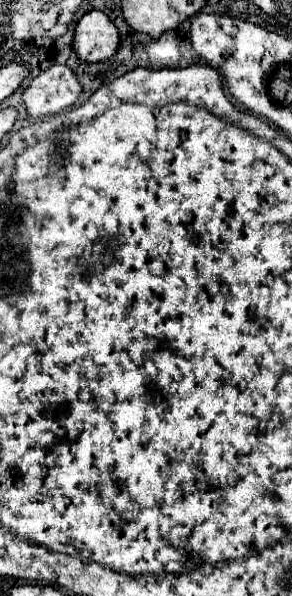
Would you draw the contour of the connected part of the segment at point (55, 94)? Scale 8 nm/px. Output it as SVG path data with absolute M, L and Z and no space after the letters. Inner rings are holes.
M53 65L41 71L27 89L21 93L25 113L33 119L55 115L77 103L81 93L81 83L75 79L73 71L65 65Z

